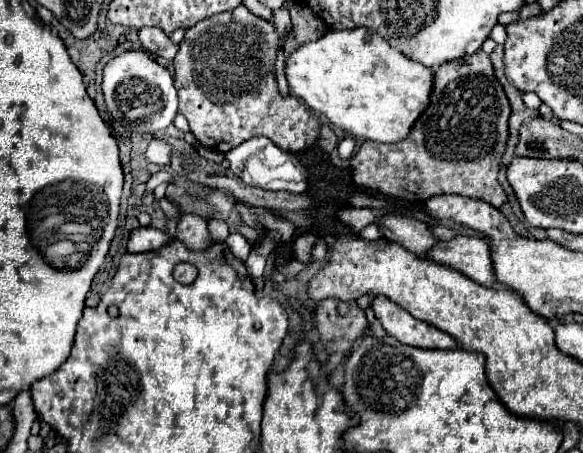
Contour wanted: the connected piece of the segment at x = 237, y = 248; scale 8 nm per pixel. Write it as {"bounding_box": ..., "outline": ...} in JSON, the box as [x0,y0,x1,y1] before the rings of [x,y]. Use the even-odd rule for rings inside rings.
{"bounding_box":[225,234,251,260],"outline":[[[229,234],[227,240],[225,240],[225,244],[227,244],[229,250],[235,254],[235,258],[247,260],[251,252],[251,246],[249,246],[249,242],[243,238],[241,234]]]}

